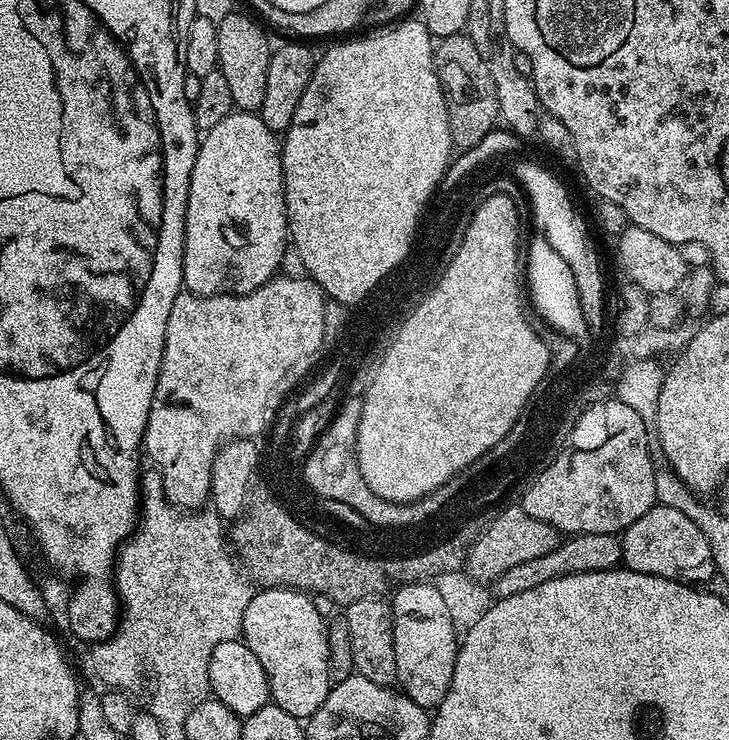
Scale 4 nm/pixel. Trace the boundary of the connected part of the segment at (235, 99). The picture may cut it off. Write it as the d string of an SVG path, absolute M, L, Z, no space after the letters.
M235 10L217 25L218 67L229 85L233 107L237 111L257 113L266 96L266 77L272 44L260 28L262 26L251 15L248 16Z

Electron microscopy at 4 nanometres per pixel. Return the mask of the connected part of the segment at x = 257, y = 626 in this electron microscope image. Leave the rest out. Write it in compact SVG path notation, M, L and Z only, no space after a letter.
M260 588L253 591L250 606L246 606L246 614L242 614L242 639L250 650L262 662L262 670L266 670L266 678L270 686L271 703L277 704L286 714L295 720L307 721L314 715L318 706L326 702L330 681L328 679L328 624L322 613L307 592L294 589L293 592L279 592L276 588Z

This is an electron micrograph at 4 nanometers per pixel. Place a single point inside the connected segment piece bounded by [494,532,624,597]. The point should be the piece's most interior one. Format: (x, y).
(582, 553)

